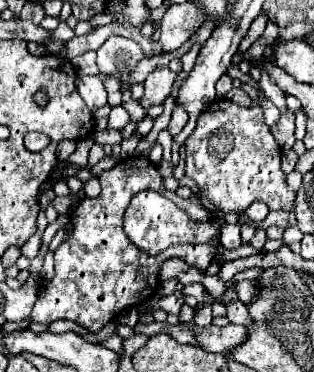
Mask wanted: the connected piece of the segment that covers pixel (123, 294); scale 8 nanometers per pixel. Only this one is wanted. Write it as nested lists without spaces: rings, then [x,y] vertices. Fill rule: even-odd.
[[[130,157],[116,163],[112,169],[98,175],[102,193],[96,199],[82,199],[78,207],[70,213],[72,233],[70,237],[54,251],[54,269],[56,275],[48,281],[30,313],[34,323],[52,323],[56,319],[70,319],[92,333],[98,333],[108,321],[118,317],[124,309],[144,303],[156,287],[158,271],[164,261],[178,257],[206,271],[214,259],[216,247],[210,245],[174,245],[160,255],[146,255],[138,251],[122,231],[122,215],[130,203],[130,197],[142,189],[154,189],[164,193],[162,177],[154,163],[144,157]]]

